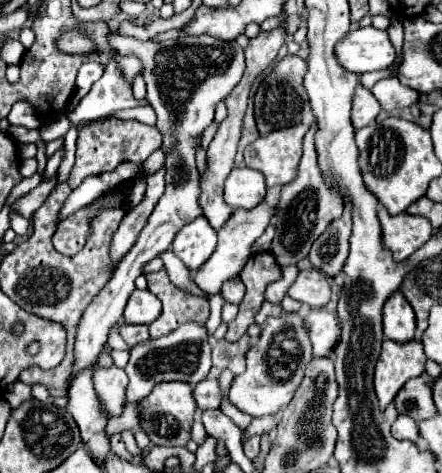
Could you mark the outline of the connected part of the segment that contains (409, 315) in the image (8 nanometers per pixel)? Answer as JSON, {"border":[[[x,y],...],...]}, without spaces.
{"border":[[[395,291],[383,307],[383,333],[391,341],[411,341],[415,337],[415,313],[401,291]]]}

